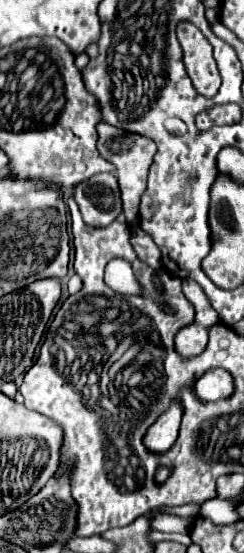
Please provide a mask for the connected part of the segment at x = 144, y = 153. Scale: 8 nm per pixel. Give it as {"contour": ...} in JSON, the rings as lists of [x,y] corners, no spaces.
{"contour":[[[99,123],[97,131],[99,131],[97,149],[99,149],[101,157],[111,161],[113,165],[117,165],[117,175],[115,177],[117,177],[119,187],[121,187],[123,213],[127,217],[127,223],[133,225],[139,217],[139,201],[141,201],[141,195],[147,189],[147,175],[149,175],[149,167],[153,163],[153,155],[157,153],[157,145],[149,137],[123,131],[123,129],[117,129],[117,127],[107,125],[107,123]]]}

